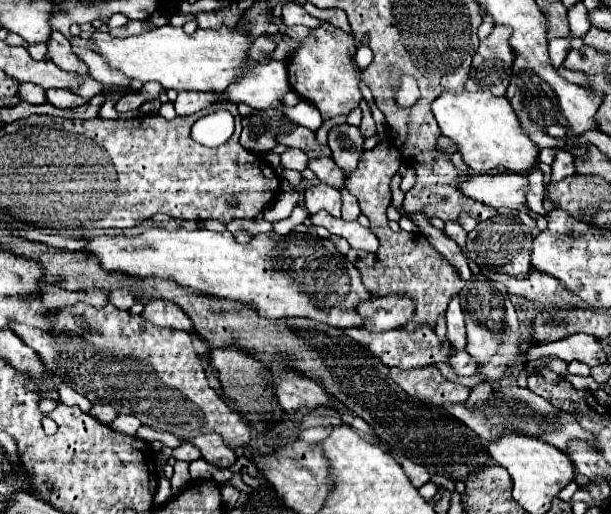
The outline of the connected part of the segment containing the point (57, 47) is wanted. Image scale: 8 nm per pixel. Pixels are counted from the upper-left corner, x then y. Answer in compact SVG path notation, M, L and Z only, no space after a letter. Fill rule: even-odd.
M54 31L50 41L48 41L48 55L52 59L54 65L58 65L62 71L68 71L68 73L76 73L78 79L84 79L88 73L88 67L84 61L80 61L74 53L72 53L72 47L70 47L70 41Z

